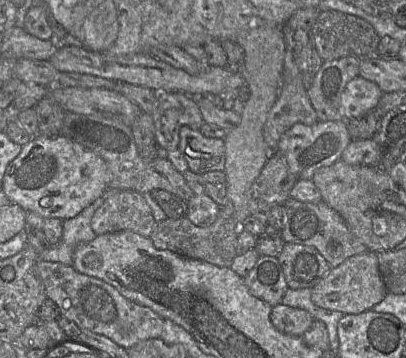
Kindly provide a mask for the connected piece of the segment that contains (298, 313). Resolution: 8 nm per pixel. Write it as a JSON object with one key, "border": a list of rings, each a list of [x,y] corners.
{"border":[[[278,304],[271,310],[271,322],[280,332],[302,337],[314,322],[314,317],[305,310]]]}

